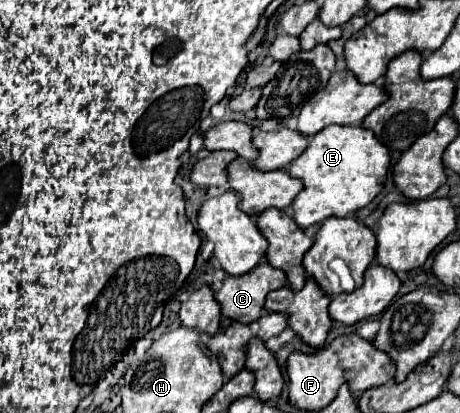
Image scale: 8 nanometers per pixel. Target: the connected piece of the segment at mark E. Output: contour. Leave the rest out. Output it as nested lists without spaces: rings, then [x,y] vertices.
[[[327,126],[323,134],[309,138],[307,150],[289,164],[287,172],[303,182],[303,190],[291,202],[299,228],[321,224],[331,216],[351,216],[367,206],[381,190],[389,168],[389,150],[363,126]]]

